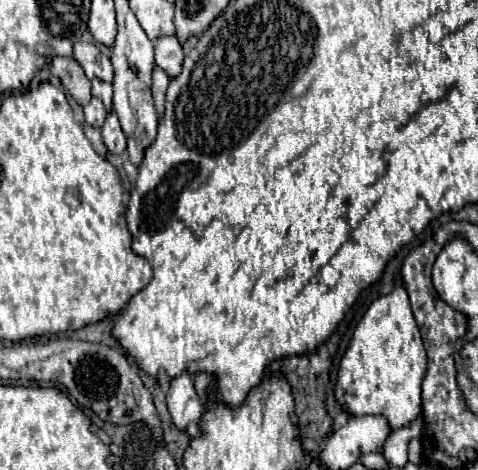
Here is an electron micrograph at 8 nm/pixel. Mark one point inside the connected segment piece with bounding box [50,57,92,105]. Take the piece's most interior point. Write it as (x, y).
(68, 69)

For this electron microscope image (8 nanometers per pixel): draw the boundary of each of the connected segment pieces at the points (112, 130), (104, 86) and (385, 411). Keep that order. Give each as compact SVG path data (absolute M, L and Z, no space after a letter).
M112 111L108 117L106 117L106 123L102 127L102 141L104 145L108 147L110 153L124 153L126 151L126 135L120 127L120 121L116 117L116 113Z
M92 79L92 95L104 103L108 113L112 111L112 85L110 83L104 83L100 79Z
M402 281L394 285L392 293L380 295L370 303L354 329L338 375L336 399L352 415L388 415L392 429L418 417L422 411L420 385L426 375L426 349Z

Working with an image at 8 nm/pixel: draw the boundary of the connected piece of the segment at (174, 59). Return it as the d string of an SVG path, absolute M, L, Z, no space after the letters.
M161 37L155 41L154 61L170 78L180 75L182 61L184 61L184 49L178 43L178 39L176 37Z

